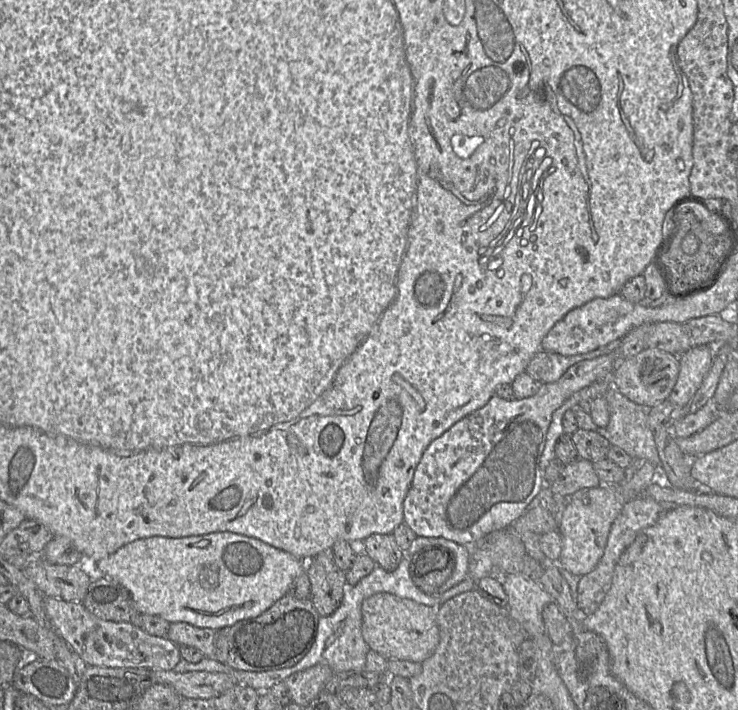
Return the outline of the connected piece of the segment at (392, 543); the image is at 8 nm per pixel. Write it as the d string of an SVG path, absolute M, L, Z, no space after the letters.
M371 534L364 540L366 554L388 572L394 571L401 559L403 551L397 545L394 536L390 534Z

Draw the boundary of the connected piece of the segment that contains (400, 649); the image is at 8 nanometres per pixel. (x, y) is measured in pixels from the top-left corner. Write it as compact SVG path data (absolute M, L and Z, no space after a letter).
M376 593L361 606L362 635L372 651L387 660L398 659L422 663L431 657L440 641L436 607L390 593Z

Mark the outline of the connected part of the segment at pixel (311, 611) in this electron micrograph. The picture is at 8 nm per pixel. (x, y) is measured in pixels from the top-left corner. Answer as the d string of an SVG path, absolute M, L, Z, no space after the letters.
M288 592L261 615L216 631L215 659L233 669L253 672L292 667L310 651L319 617L310 598L298 599Z

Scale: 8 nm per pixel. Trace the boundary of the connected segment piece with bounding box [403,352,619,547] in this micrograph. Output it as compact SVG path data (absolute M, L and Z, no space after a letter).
M612 352L594 359L581 361L570 366L557 381L551 383L540 383L537 393L531 397L505 400L493 395L483 407L456 422L441 436L433 440L424 451L421 460L415 469L411 486L403 501L403 522L405 522L414 531L416 536L443 537L467 547L476 544L484 536L495 530L508 528L513 521L518 519L523 514L529 503L545 485L543 474L540 469L540 460L541 454L545 447L547 430L551 423L553 412L558 409L573 393L590 386L596 381L609 381L618 363L619 357L617 352Z

